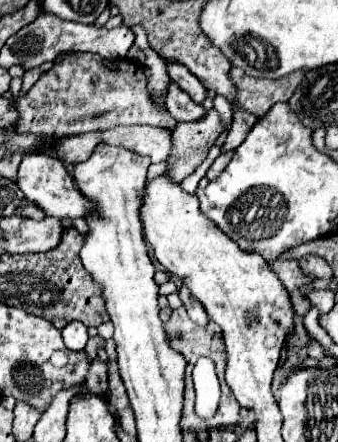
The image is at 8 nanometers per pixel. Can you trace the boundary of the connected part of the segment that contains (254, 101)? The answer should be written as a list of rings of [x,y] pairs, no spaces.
[[[232,67],[232,81],[238,85],[238,103],[256,117],[262,117],[278,101],[288,101],[302,81],[302,71],[284,75],[282,79],[256,79],[242,69]]]

